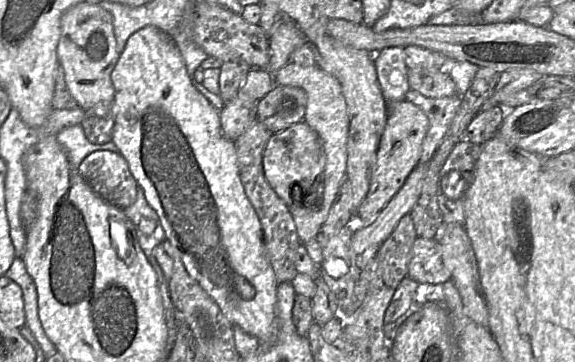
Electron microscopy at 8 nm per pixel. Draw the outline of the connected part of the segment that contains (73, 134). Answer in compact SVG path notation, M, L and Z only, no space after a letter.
M81 125L66 127L56 135L58 143L65 149L70 165L78 169L82 161L96 151L112 151L118 153L118 148L113 142L106 144L90 143Z

